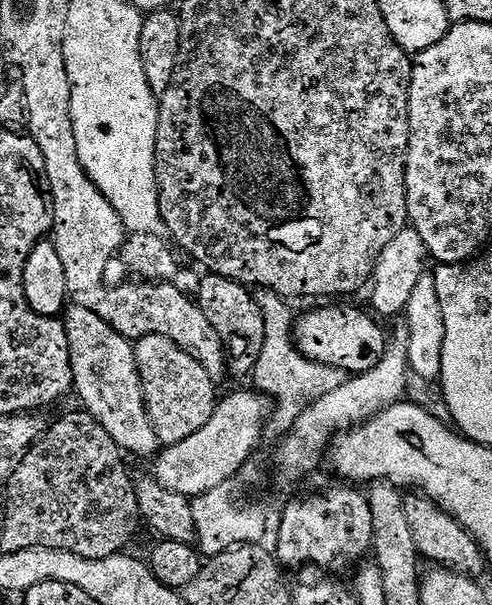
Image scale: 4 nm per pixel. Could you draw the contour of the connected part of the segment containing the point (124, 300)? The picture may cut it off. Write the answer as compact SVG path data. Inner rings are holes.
M65 145L61 153L49 153L49 170L44 176L53 211L51 240L63 262L65 287L72 304L94 312L119 335L129 338L129 291L121 291L121 283L105 285L105 268L109 265L105 253L116 254L124 245L125 224L85 173L77 149Z

